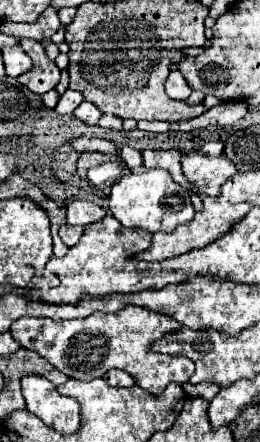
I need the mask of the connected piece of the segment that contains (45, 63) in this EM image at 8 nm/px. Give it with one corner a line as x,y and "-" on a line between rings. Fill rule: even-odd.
19,39
19,47
31,57
33,61
33,67
29,69
29,73
23,73
19,75
19,83
25,85
27,89
31,89
33,93
47,93
51,91
57,83
59,83
59,67
55,61
51,61
47,55
45,55
45,49
39,41
33,41
33,39

